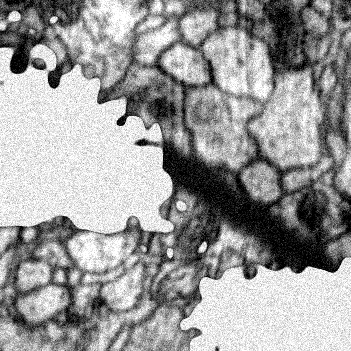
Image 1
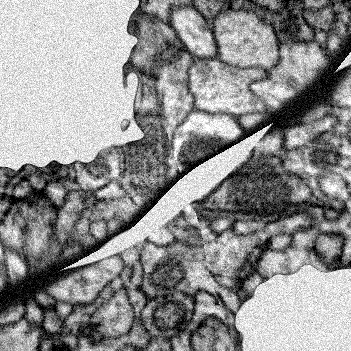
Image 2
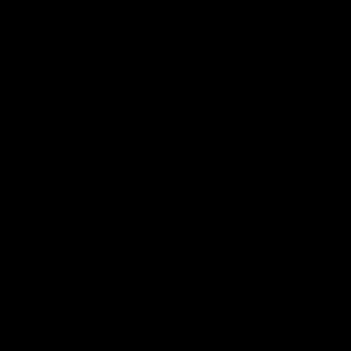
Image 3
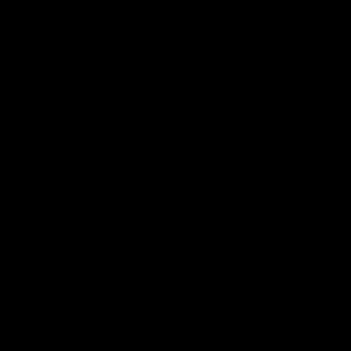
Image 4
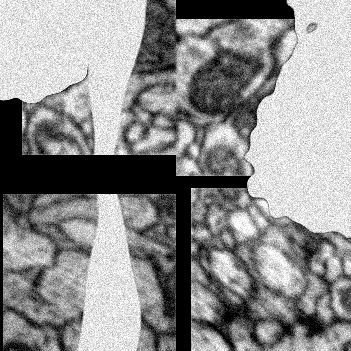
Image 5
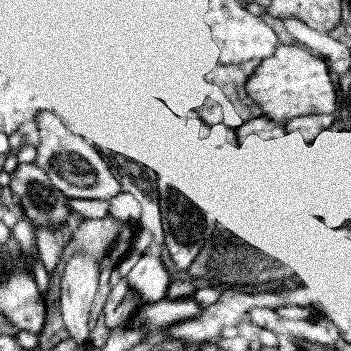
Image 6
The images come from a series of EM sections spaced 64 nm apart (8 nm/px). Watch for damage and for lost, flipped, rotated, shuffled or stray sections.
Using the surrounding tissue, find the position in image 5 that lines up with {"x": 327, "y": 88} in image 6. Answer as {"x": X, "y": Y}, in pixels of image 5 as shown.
{"x": 154, "y": 295}

